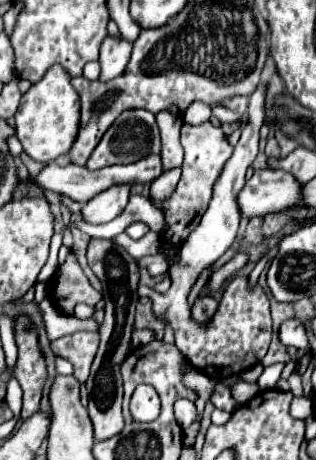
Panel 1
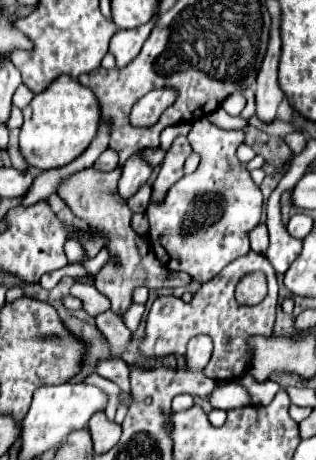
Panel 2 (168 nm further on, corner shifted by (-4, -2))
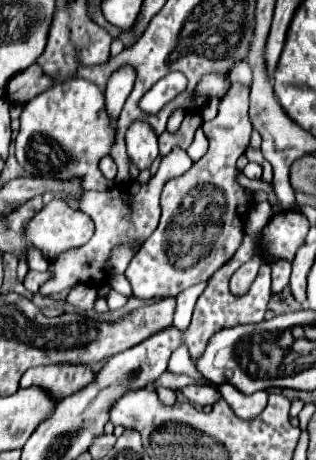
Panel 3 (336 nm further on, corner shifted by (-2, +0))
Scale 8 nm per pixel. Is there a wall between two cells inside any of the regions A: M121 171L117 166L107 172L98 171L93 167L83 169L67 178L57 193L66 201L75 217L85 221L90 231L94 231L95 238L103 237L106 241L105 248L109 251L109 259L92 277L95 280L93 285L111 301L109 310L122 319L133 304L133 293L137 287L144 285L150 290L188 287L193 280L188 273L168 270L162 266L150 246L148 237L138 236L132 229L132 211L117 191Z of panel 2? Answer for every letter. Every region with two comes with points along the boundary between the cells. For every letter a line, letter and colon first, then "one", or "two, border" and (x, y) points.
A: one

